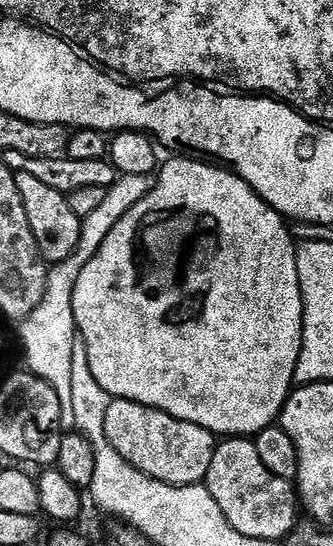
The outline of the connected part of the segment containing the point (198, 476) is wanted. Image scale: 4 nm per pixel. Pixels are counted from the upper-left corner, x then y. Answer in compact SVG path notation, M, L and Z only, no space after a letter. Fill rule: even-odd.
M116 398L110 399L109 405L107 406L107 414L105 415L105 437L111 448L123 457L131 466L135 466L143 474L147 474L153 480L158 480L164 484L199 484L204 481L207 470L211 466L211 458L215 454L217 445L219 443L218 437L214 433L209 432L203 426L195 426L191 422L183 422L179 418L175 418L171 414L166 412L160 412L158 408L148 408L142 404L136 404L130 400L118 400Z

